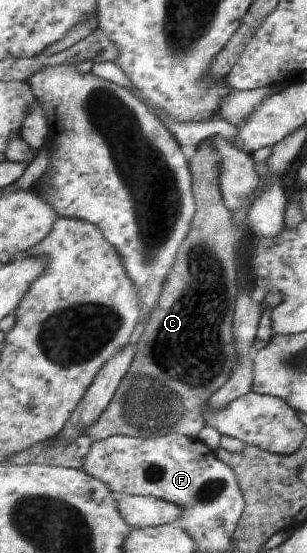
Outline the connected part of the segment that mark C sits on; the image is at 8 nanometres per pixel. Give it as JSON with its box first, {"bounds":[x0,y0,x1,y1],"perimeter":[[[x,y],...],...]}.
{"bounds":[86,139,242,440],"perimeter":[[[210,139],[198,145],[196,154],[189,161],[193,186],[192,195],[195,199],[195,212],[190,220],[190,229],[186,238],[179,245],[174,264],[162,284],[162,294],[154,304],[148,320],[143,324],[144,332],[138,342],[138,360],[130,366],[130,376],[122,380],[113,402],[106,408],[100,419],[86,435],[92,440],[105,440],[113,435],[154,438],[170,433],[197,438],[205,427],[202,417],[204,404],[230,378],[232,368],[238,364],[238,350],[232,332],[233,315],[237,300],[237,262],[235,250],[237,241],[242,236],[242,230],[234,224],[232,211],[226,208],[220,194],[220,154],[212,148]]]}

